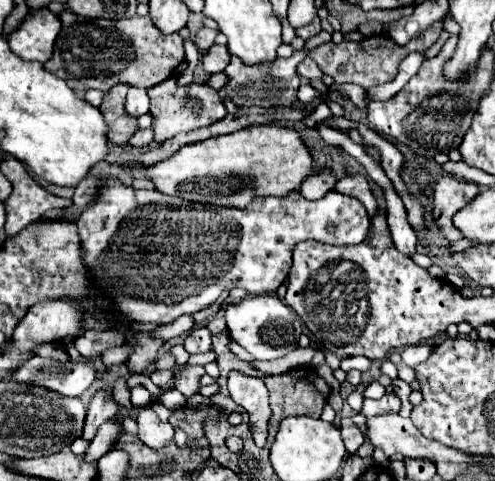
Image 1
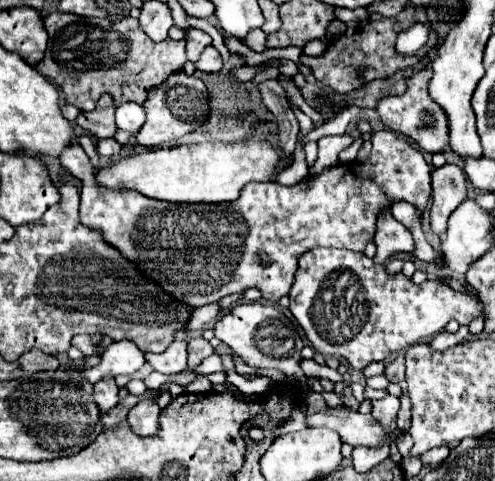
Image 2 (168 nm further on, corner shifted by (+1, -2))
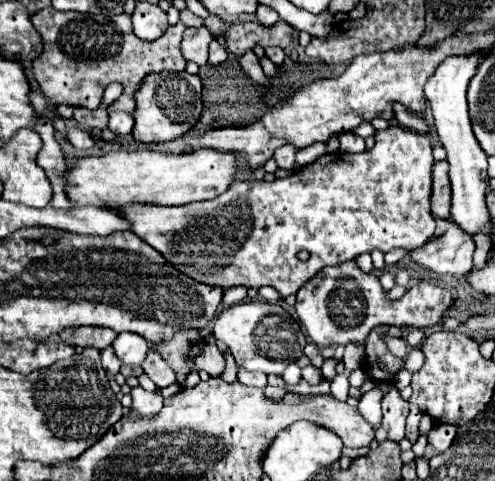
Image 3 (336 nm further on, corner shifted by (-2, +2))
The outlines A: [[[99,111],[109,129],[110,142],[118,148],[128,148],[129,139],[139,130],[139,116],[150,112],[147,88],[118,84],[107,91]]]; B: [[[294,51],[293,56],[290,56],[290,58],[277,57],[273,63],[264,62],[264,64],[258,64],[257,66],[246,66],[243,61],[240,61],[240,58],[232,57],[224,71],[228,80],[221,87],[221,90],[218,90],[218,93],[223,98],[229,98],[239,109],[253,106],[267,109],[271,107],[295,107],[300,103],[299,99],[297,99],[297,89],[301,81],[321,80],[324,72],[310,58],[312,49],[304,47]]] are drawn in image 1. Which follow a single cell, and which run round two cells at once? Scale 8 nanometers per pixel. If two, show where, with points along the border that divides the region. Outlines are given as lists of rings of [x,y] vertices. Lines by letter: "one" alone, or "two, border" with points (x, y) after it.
A: two, border (130, 86), (123, 101), (123, 108), (136, 117)
B: two, border (309, 57), (305, 57), (296, 66), (296, 72), (301, 80)

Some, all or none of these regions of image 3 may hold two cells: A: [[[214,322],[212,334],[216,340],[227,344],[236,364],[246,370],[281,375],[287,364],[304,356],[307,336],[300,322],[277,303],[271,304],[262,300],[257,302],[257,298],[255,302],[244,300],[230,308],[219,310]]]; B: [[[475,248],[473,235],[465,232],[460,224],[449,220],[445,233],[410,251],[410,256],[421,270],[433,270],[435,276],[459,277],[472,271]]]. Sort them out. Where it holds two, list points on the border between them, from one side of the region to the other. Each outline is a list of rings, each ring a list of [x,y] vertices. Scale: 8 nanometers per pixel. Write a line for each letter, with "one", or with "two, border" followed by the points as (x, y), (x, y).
A: one
B: one

